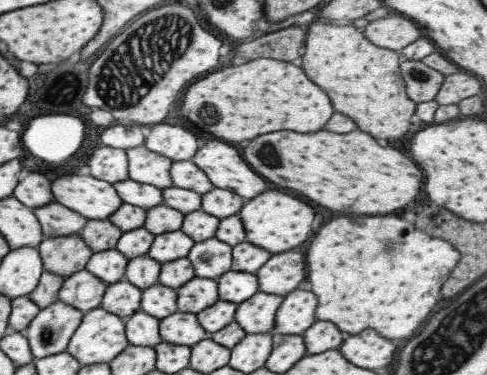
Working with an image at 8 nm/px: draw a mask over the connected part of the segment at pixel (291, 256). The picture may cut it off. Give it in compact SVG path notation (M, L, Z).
M295 251L272 254L255 274L260 291L285 296L305 279L305 255Z

